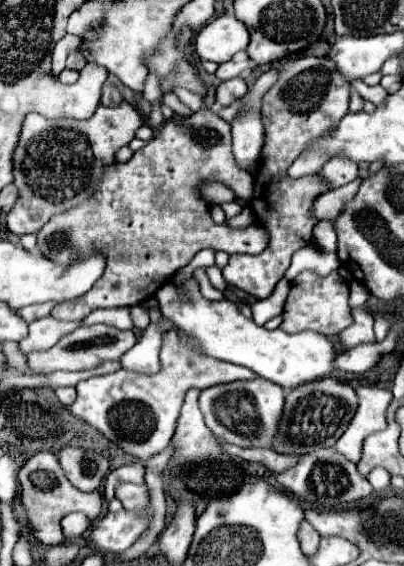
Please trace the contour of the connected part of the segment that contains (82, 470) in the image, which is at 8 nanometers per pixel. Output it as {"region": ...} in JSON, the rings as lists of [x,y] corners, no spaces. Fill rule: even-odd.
{"region":[[[63,446],[57,458],[69,482],[81,492],[97,490],[109,470],[109,460],[101,452],[79,446]]]}

